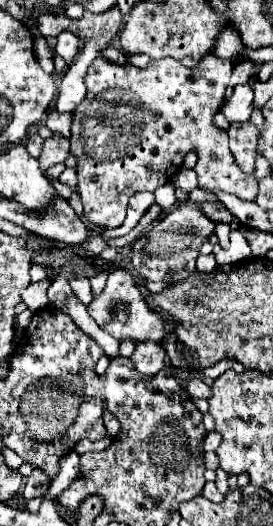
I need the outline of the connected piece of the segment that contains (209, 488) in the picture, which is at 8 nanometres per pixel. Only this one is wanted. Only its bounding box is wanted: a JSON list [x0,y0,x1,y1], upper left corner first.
[202,482,224,503]

